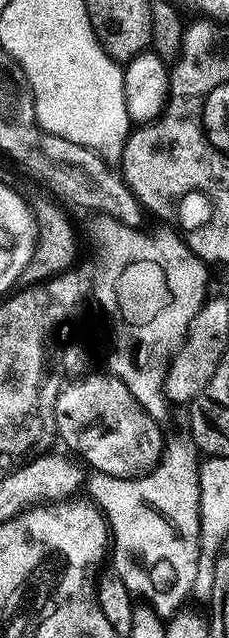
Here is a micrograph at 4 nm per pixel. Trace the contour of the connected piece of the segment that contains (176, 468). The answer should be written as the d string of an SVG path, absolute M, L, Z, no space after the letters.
M168 445L158 466L147 474L140 474L138 478L114 478L108 474L95 472L85 482L85 490L91 493L88 494L90 499L103 511L107 520L109 527L109 562L115 565L114 573L123 581L127 590L137 596L141 594L146 605L152 606L159 613L160 618L164 620L170 619L186 603L183 601L186 600L187 593L194 588L195 577L198 576L199 566L201 566L199 550L199 470L201 462L199 458L195 459L197 457L196 451L190 445L187 446Z

